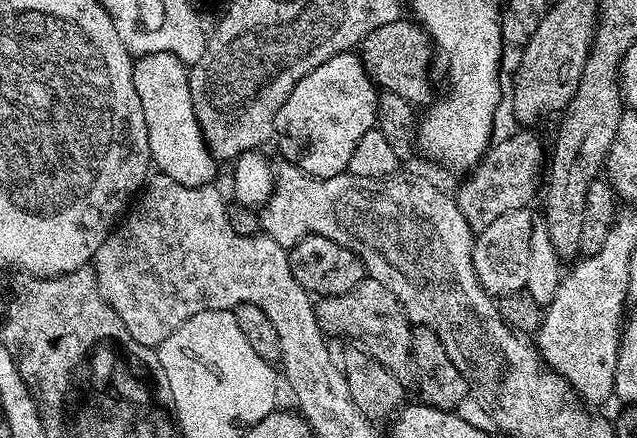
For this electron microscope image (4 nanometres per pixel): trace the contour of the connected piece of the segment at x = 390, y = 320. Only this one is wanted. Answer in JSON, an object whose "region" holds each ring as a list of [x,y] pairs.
{"region":[[[366,276],[352,291],[335,297],[324,297],[317,302],[318,326],[322,332],[334,337],[347,337],[347,342],[363,349],[376,363],[388,371],[399,375],[409,374],[412,369],[410,360],[410,339],[412,326],[400,307],[396,295],[376,279]]]}

